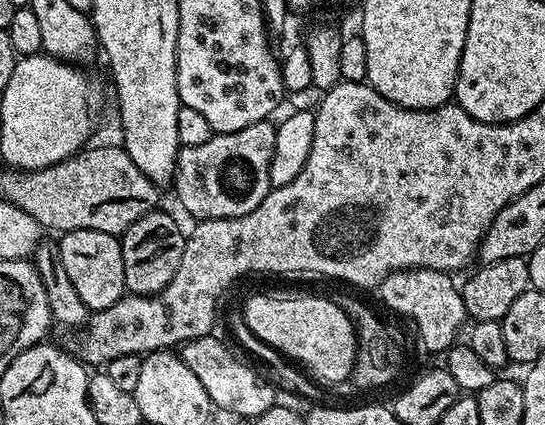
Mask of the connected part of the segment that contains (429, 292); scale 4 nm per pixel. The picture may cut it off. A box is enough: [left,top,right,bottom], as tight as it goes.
[379,267,467,353]

